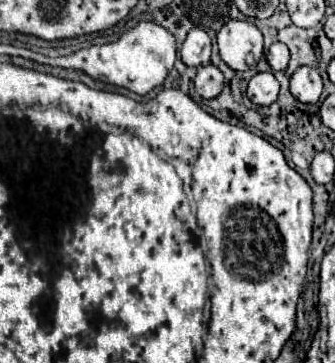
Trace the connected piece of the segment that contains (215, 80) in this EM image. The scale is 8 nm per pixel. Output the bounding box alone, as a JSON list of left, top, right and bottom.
[195,65,223,99]

